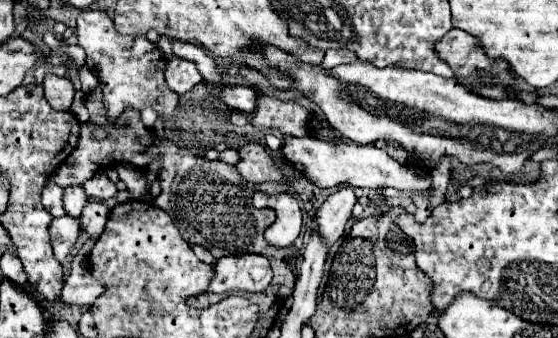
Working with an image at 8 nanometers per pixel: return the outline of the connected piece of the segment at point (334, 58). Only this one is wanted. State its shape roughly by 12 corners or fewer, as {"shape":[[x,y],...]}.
{"shape":[[329,49],[321,67],[325,71],[353,63],[355,55],[343,49]]}

